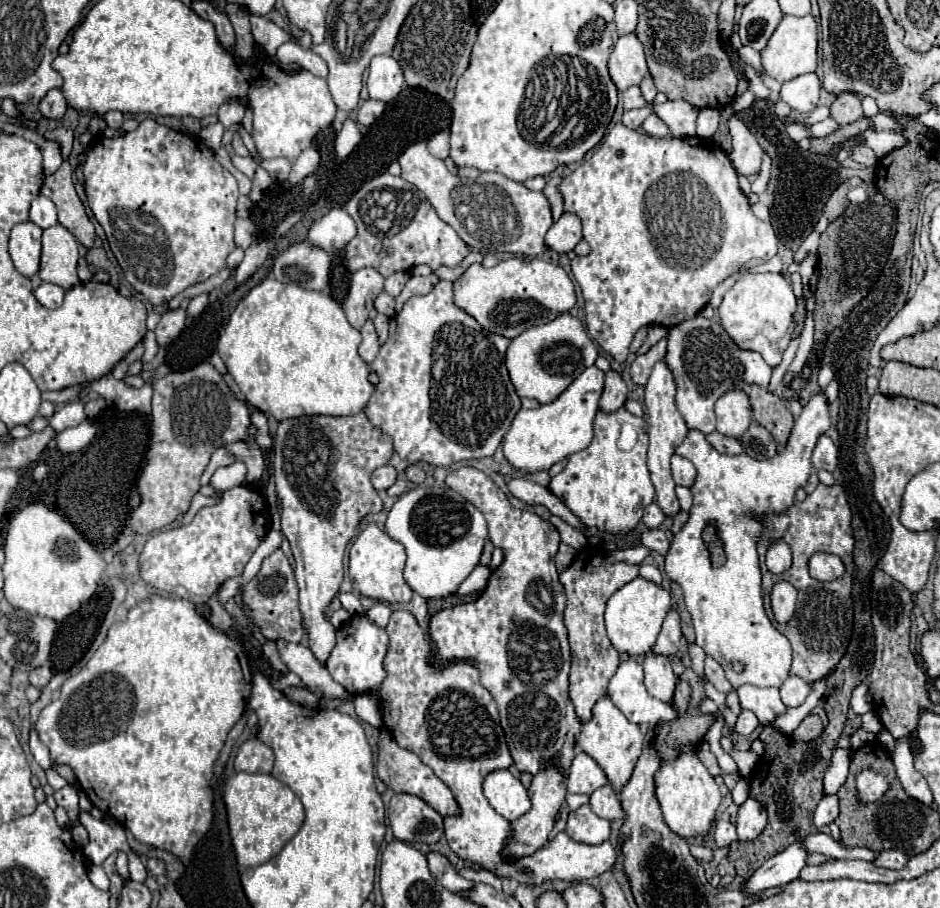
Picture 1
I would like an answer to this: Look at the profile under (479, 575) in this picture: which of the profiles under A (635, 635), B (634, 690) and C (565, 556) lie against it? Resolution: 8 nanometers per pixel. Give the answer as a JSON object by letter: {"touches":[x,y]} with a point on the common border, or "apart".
{"A":"apart","B":"apart","C":"apart"}

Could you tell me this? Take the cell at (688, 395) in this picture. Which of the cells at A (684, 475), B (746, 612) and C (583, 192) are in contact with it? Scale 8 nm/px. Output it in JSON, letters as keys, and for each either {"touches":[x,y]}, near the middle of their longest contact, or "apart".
{"A":"apart","B":{"touches":[697,430]},"C":{"touches":[684,320]}}

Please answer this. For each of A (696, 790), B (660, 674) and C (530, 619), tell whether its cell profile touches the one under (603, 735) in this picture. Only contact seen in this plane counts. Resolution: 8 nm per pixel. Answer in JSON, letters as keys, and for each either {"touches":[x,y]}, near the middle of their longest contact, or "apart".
{"A":"apart","B":"apart","C":{"touches":[578,736]}}

